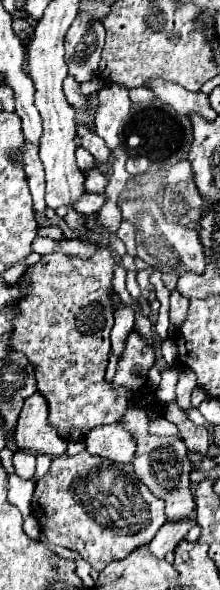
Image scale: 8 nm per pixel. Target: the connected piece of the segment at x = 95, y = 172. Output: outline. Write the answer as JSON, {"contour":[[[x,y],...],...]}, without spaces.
{"contour":[[[93,167],[85,173],[85,193],[103,193],[107,187],[107,177],[99,167]]]}

